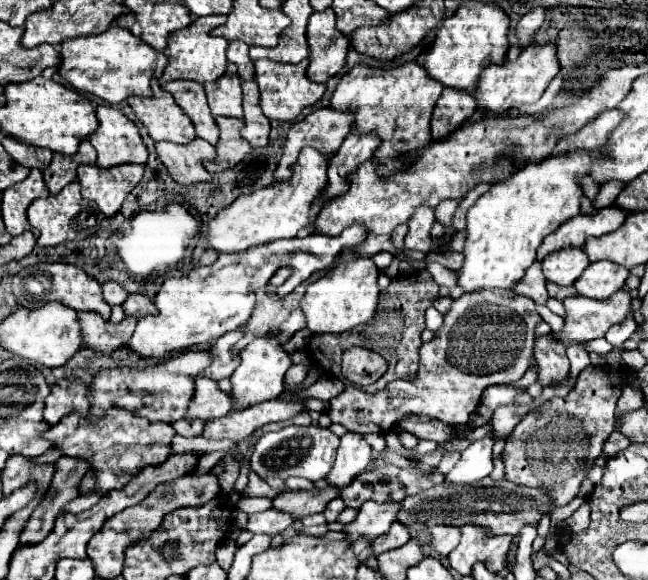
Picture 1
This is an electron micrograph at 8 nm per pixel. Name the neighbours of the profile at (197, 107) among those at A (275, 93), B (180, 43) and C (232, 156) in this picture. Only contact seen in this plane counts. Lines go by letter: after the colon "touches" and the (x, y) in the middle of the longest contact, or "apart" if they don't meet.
A: apart
B: touches (183, 79)
C: touches (218, 129)

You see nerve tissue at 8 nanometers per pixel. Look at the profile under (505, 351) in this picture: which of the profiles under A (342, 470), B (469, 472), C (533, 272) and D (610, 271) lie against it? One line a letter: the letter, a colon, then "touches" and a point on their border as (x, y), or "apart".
A: touches (356, 432)
B: apart
C: touches (524, 296)
D: apart

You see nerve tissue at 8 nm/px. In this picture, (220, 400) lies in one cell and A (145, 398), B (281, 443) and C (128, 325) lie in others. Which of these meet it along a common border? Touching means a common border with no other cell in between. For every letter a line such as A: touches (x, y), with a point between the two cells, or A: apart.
A: touches (192, 396)
B: apart
C: apart

